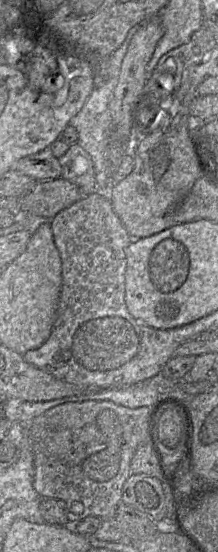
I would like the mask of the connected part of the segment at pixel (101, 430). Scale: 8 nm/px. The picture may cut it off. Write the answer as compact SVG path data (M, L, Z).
M87 401L81 403L65 403L52 407L41 415L35 417L27 424L27 436L30 439L33 453L33 479L32 485L40 498L53 498L58 500L65 518L68 521L78 520L87 516L94 516L100 519L112 519L116 507L121 504L121 490L125 481L131 476L131 459L140 445L143 445L147 437L148 417L150 407L128 408L117 405L110 401Z

